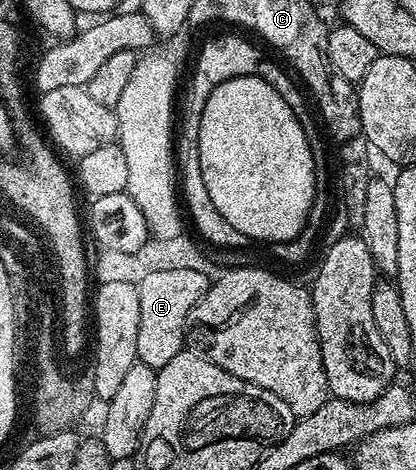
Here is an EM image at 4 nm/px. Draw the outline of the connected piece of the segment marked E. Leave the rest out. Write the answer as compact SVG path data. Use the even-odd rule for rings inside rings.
M162 270L142 277L139 292L139 330L137 359L140 363L160 370L186 347L185 323L187 314L203 298L209 288L210 277L196 270Z

